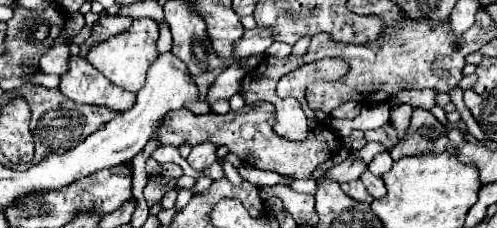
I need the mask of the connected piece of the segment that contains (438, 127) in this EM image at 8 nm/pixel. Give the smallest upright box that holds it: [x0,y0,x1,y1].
[391,109,449,161]

